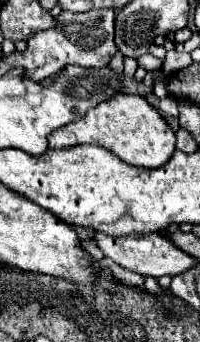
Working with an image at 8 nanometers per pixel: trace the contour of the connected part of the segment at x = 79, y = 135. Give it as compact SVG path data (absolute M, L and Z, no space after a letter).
M116 93L114 97L102 101L98 107L90 109L82 119L72 121L70 125L64 125L48 135L48 149L66 149L84 143L104 147L128 165L156 169L170 159L176 145L176 135L144 97Z

